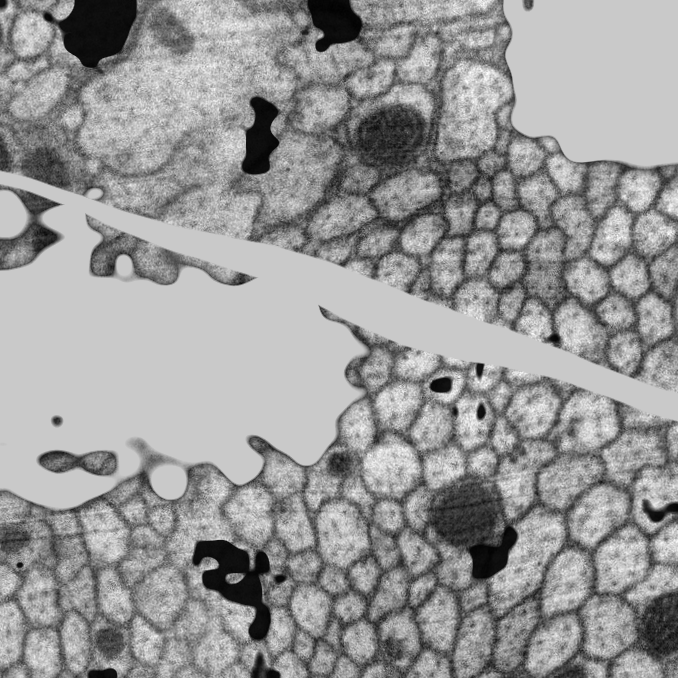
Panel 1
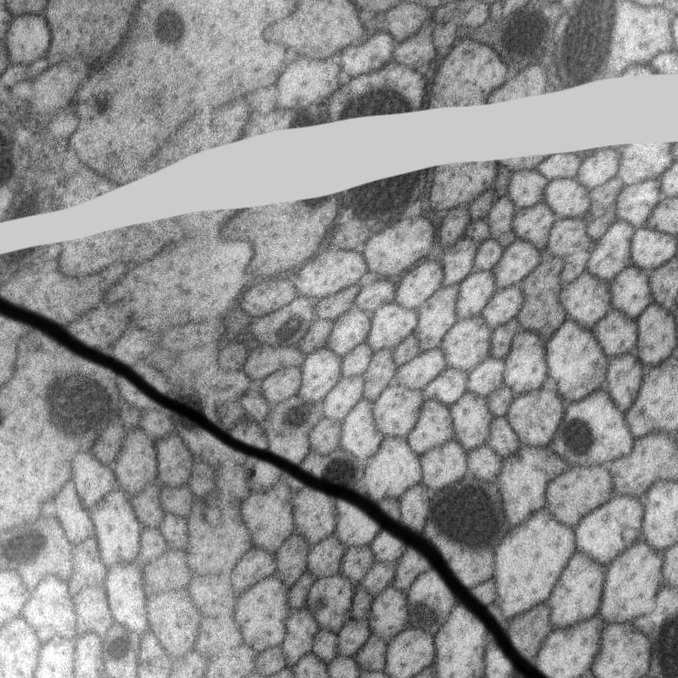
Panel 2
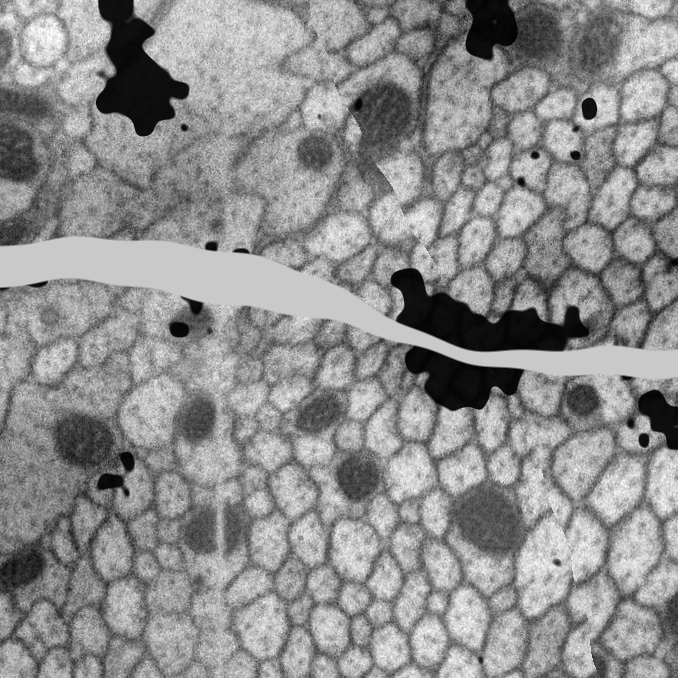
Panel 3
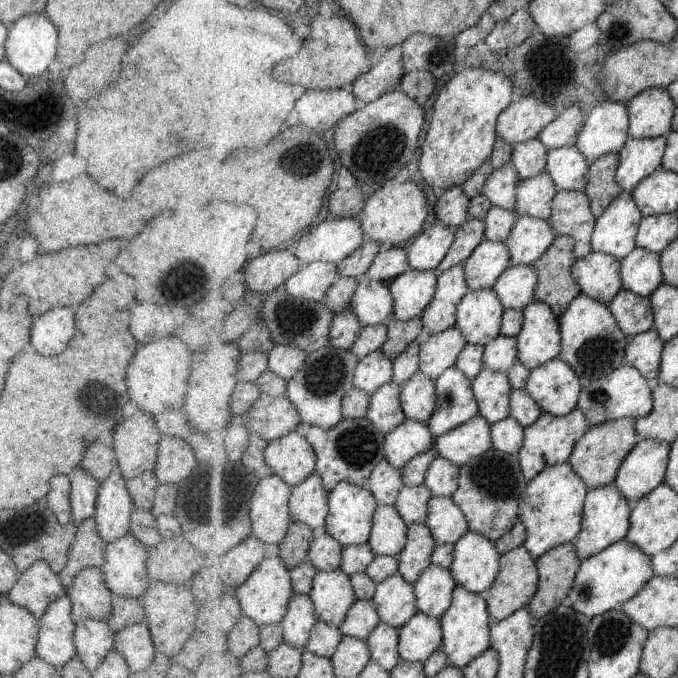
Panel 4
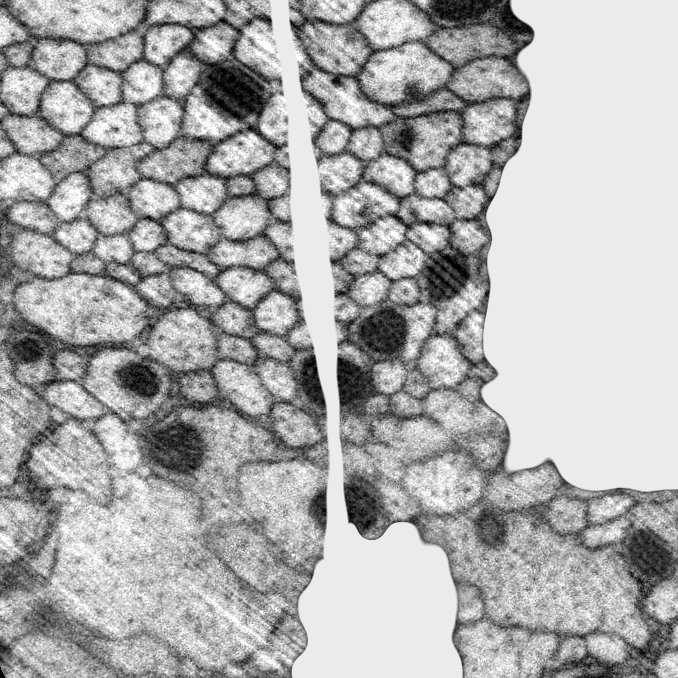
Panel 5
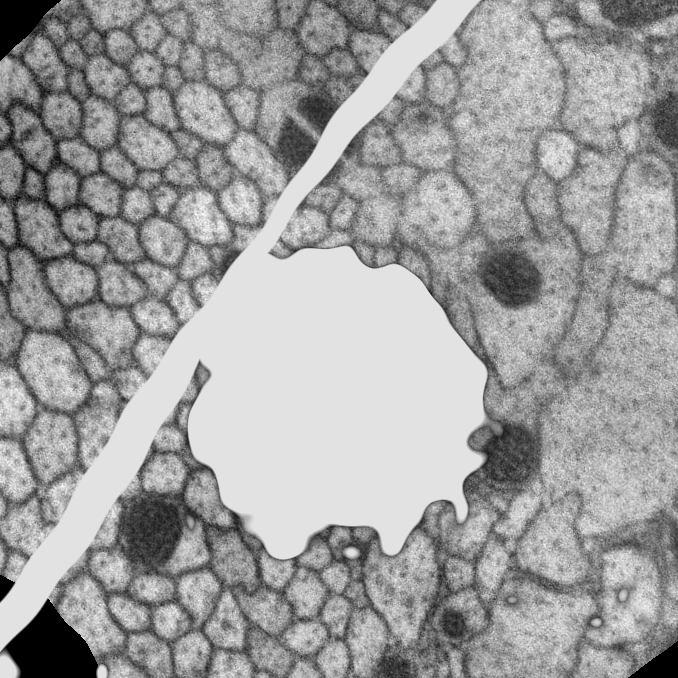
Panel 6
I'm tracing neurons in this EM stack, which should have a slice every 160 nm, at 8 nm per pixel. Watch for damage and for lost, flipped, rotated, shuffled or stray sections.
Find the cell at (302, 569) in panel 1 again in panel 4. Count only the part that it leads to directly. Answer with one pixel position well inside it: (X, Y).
(327, 554)

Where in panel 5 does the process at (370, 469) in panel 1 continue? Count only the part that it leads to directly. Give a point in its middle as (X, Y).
(431, 237)

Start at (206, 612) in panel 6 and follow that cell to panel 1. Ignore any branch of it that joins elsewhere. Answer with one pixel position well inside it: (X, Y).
(586, 279)

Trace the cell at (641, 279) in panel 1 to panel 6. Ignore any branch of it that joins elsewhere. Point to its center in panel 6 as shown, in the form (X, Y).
(167, 622)

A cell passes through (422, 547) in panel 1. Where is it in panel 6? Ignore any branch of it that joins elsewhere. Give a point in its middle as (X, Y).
(117, 287)

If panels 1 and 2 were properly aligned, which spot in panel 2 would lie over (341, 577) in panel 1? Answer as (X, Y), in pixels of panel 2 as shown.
(361, 555)

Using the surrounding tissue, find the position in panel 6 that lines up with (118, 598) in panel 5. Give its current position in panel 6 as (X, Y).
(658, 444)

